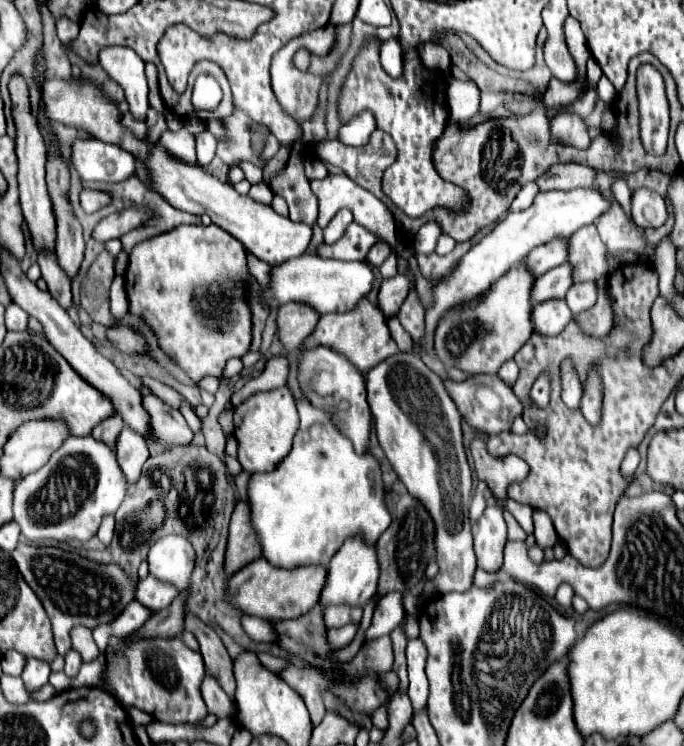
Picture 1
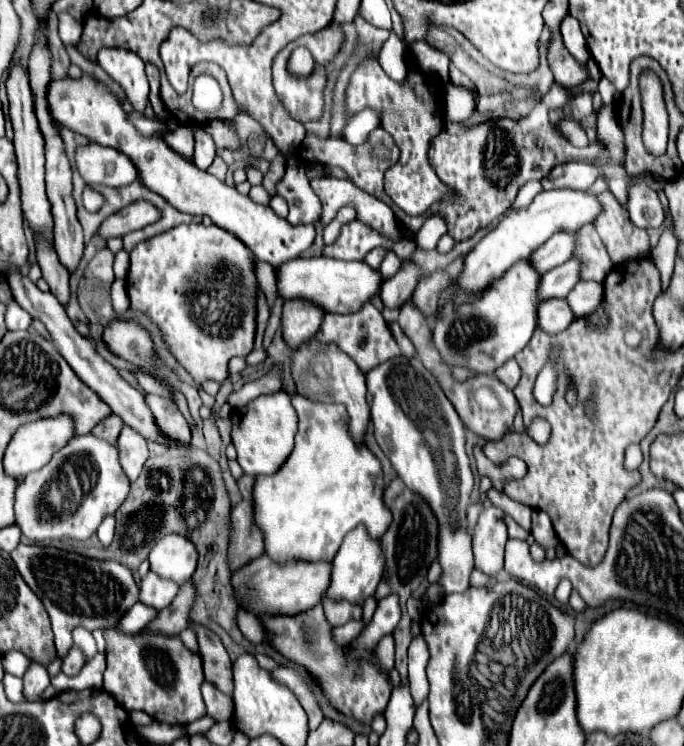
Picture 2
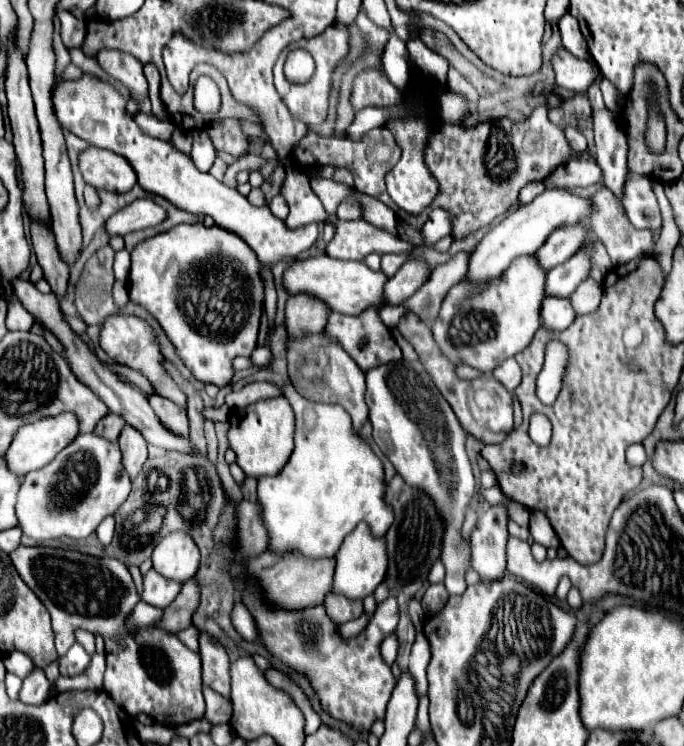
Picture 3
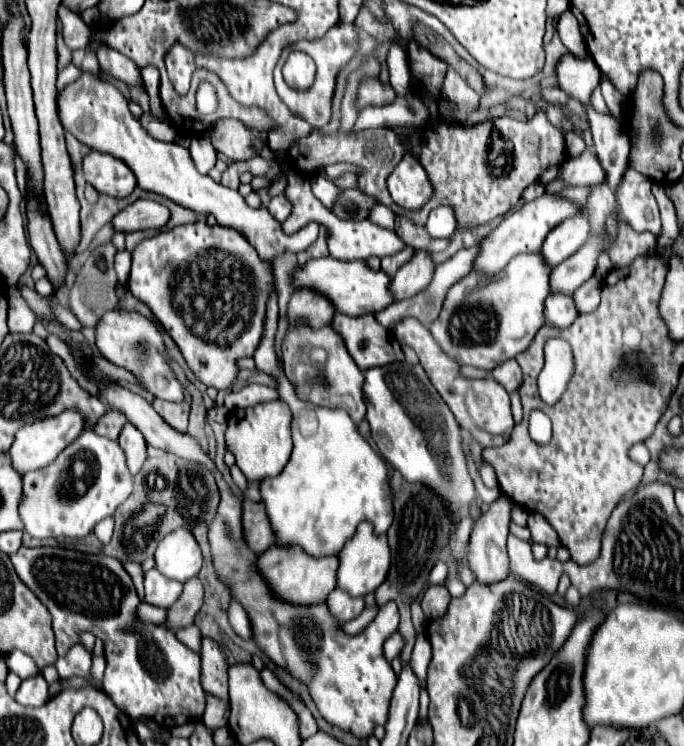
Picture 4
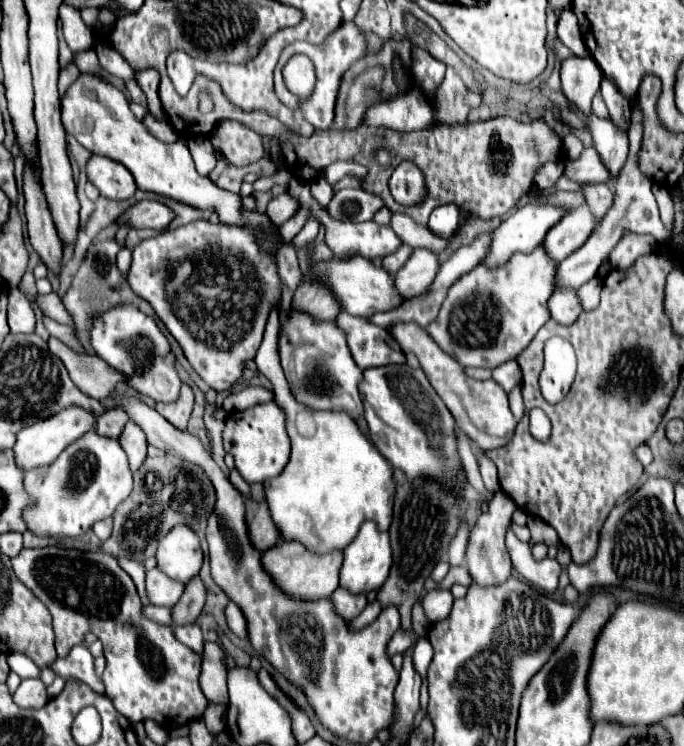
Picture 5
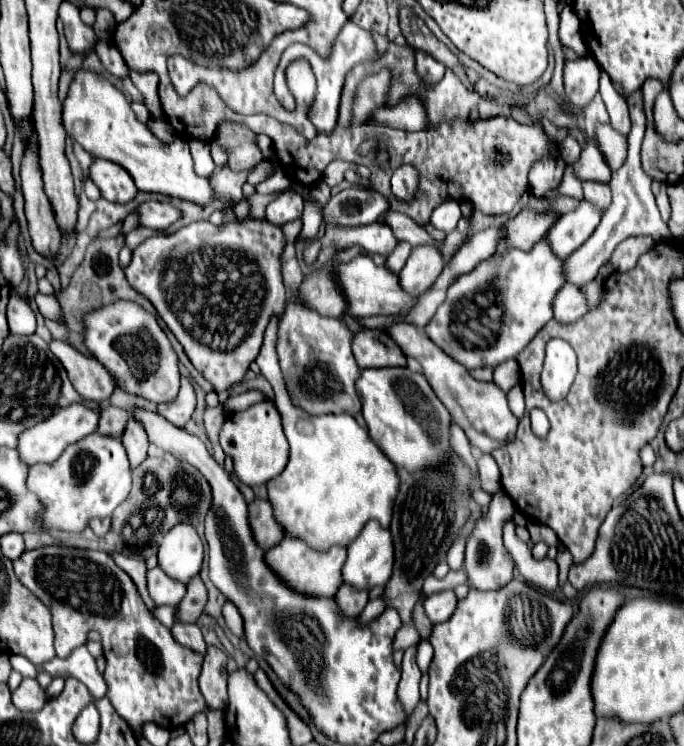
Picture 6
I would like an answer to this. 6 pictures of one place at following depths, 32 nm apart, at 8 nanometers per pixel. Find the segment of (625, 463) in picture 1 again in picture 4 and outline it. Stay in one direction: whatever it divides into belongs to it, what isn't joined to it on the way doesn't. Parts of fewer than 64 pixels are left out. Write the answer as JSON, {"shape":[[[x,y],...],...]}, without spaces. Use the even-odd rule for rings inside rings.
{"shape":[[[643,443],[633,446],[629,451],[629,456],[633,461],[643,463],[643,466],[651,459],[650,453]]]}

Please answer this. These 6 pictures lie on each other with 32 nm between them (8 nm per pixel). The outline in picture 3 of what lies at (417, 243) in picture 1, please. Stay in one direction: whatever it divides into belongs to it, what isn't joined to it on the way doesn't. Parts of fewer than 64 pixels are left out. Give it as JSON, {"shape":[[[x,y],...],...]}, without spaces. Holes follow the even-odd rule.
{"shape":[[[436,208],[430,212],[426,224],[422,226],[422,236],[424,236],[424,247],[432,248],[436,240],[451,235],[452,223],[449,213],[443,208]]]}

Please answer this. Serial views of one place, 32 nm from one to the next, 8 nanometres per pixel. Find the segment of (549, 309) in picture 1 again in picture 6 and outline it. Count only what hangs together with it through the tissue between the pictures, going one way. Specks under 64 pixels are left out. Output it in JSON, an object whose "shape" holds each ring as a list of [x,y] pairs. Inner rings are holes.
{"shape":[[[566,284],[558,296],[556,296],[556,302],[554,302],[554,318],[562,324],[570,324],[574,320],[578,320],[580,316],[584,316],[588,312],[588,302],[586,302],[586,296],[582,294],[580,286],[576,284]]]}

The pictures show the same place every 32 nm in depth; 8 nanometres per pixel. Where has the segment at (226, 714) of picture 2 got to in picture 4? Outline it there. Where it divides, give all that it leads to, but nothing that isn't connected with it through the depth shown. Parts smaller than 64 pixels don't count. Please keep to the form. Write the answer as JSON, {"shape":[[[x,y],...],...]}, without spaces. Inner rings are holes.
{"shape":[[[206,696],[208,698],[208,704],[206,704],[206,712],[202,716],[204,724],[210,728],[210,730],[216,730],[216,728],[222,728],[228,724],[228,712],[230,712],[230,704],[224,702],[224,700],[218,700],[214,696]]]}

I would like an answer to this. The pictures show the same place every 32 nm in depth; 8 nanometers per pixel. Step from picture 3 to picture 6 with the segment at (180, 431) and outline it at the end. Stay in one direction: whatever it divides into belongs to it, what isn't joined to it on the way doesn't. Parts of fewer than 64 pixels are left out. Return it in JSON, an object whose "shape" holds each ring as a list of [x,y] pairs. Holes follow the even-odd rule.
{"shape":[[[186,376],[182,378],[182,388],[180,388],[176,400],[158,404],[158,412],[168,422],[172,422],[174,426],[180,426],[180,428],[184,428],[184,424],[190,420],[194,408],[196,408],[196,392]]]}

